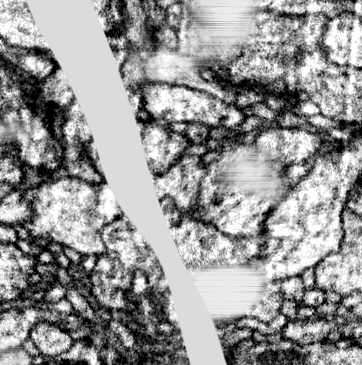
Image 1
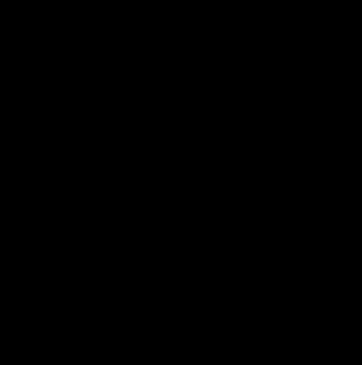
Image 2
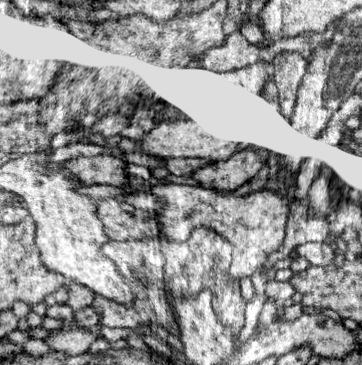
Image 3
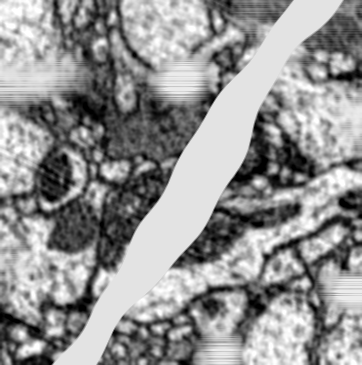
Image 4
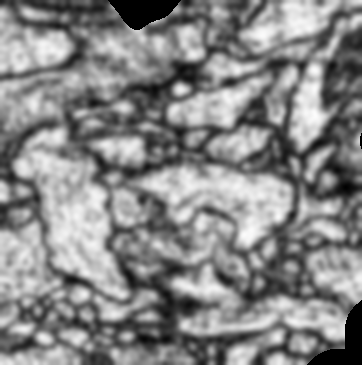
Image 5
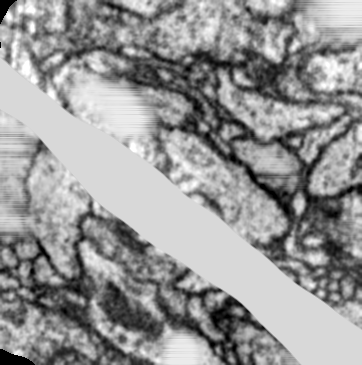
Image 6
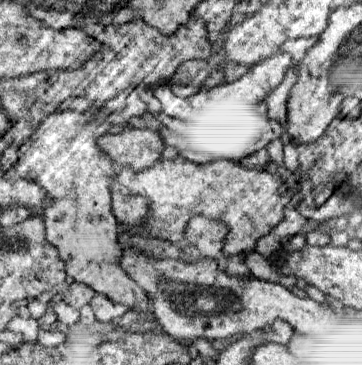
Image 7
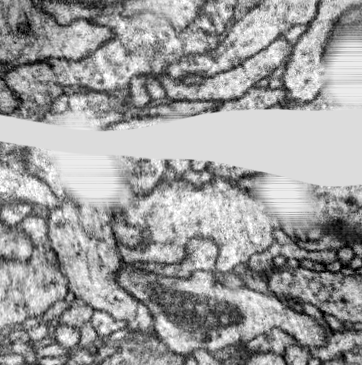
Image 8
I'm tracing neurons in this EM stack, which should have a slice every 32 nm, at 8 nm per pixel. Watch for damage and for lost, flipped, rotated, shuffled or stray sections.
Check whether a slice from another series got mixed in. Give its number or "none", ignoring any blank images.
4

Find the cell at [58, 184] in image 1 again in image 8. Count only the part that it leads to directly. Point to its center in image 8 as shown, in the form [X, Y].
[240, 223]

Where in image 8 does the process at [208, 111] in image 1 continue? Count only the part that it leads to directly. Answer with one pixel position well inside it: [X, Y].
[229, 85]

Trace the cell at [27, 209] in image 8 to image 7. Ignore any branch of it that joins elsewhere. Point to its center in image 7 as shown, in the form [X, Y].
[10, 217]

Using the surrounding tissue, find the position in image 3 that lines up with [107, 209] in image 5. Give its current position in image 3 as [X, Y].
[97, 217]

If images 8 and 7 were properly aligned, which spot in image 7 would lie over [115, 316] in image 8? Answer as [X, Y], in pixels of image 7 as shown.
[114, 300]

